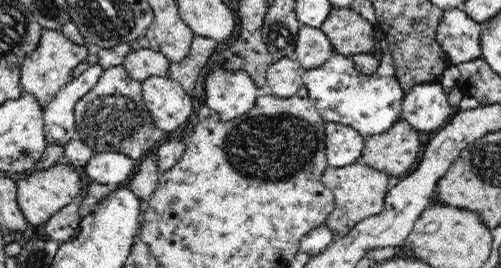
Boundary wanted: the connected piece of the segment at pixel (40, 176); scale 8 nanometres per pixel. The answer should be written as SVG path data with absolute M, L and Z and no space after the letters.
M65 161L30 176L16 177L17 201L26 220L34 226L45 225L60 209L81 193L81 171Z

